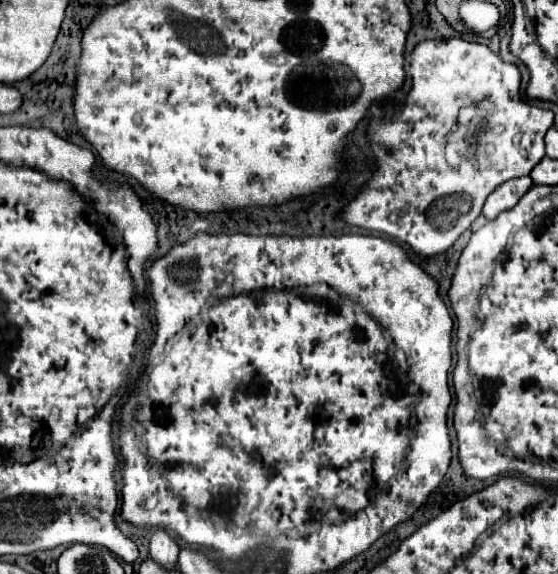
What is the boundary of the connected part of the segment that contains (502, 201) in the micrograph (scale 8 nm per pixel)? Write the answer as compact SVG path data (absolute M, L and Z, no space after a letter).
M523 176L523 178L517 178L517 180L511 180L511 182L505 182L503 186L497 186L497 190L493 190L489 196L487 196L487 202L483 206L483 216L487 220L493 220L495 216L499 216L503 210L509 210L513 208L519 198L533 186L533 180L529 176Z

